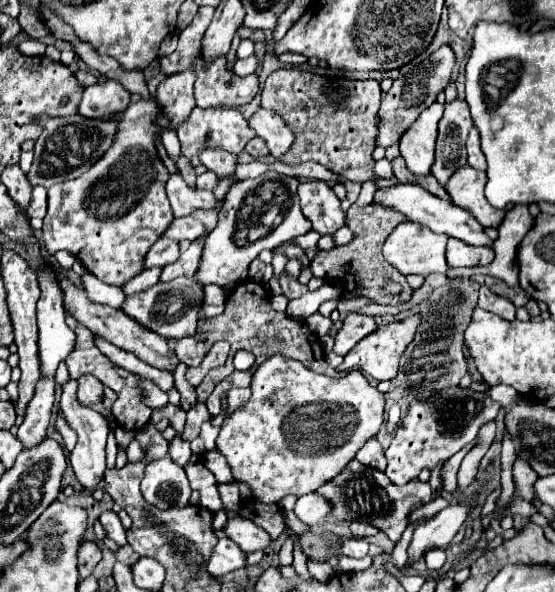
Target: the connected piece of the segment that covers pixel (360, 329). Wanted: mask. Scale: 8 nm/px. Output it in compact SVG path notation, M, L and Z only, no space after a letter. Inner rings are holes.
M353 313L347 315L343 329L335 335L335 347L333 351L337 355L347 355L363 337L371 335L377 329L377 323L373 317L361 315L361 313Z

